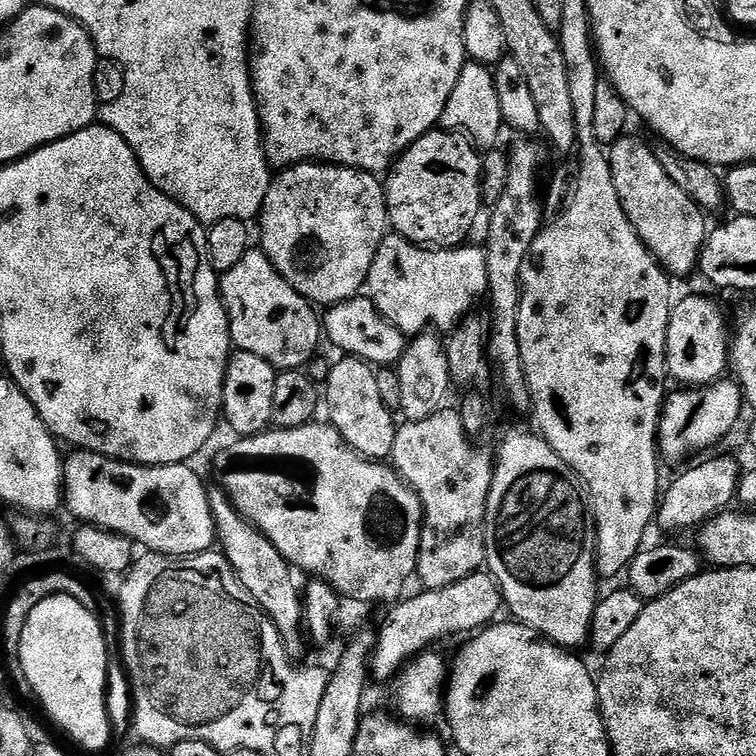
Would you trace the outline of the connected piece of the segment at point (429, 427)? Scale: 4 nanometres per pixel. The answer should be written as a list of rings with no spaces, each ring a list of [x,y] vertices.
[[[441,410],[430,418],[404,420],[394,434],[394,450],[390,457],[391,467],[409,484],[420,499],[424,522],[420,527],[420,545],[416,559],[416,576],[425,589],[445,588],[470,574],[481,571],[484,562],[484,519],[486,498],[490,492],[494,456],[481,445],[472,441],[462,426],[459,411]]]

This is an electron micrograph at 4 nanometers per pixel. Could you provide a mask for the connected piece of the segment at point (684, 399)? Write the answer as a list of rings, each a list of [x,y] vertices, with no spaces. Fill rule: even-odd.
[[[721,378],[715,384],[684,386],[676,391],[680,392],[667,393],[664,406],[660,409],[658,433],[659,455],[672,464],[686,459],[691,452],[704,452],[719,440],[726,439],[740,420],[740,407],[743,409],[746,404],[739,384],[731,378]]]

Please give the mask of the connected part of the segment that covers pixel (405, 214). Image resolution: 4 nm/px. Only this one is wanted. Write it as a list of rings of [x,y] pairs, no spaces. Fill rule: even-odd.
[[[433,130],[418,138],[392,165],[383,181],[391,231],[425,248],[461,247],[482,209],[481,163],[481,153],[467,136]]]

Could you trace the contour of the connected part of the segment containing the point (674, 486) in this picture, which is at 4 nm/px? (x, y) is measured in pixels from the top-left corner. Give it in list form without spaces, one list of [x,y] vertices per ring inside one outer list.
[[[716,456],[684,471],[669,487],[665,487],[657,505],[657,525],[668,532],[695,529],[708,519],[725,511],[739,491],[742,468],[728,456]]]

